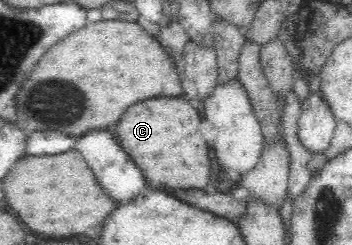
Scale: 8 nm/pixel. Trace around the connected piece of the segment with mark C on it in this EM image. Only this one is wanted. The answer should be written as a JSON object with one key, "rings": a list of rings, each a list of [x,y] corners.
{"rings":[[[161,96],[161,98],[151,98],[143,100],[139,104],[133,104],[119,120],[117,128],[112,128],[115,133],[115,139],[121,143],[123,150],[127,155],[137,163],[137,166],[143,170],[145,180],[151,182],[146,186],[153,189],[167,191],[169,189],[209,189],[211,180],[211,160],[209,160],[209,146],[203,140],[199,132],[201,116],[199,112],[181,98],[171,98],[171,96]]]}

